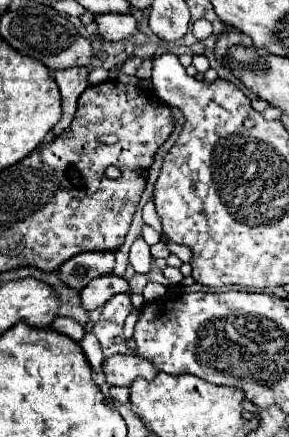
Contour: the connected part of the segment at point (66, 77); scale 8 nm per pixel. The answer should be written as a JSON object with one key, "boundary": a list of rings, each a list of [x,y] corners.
{"boundary":[[[70,67],[64,71],[54,71],[52,73],[60,93],[62,93],[62,119],[56,123],[54,127],[54,135],[58,137],[72,121],[74,113],[76,113],[76,103],[78,97],[82,95],[82,91],[88,87],[88,69],[86,67]]]}

